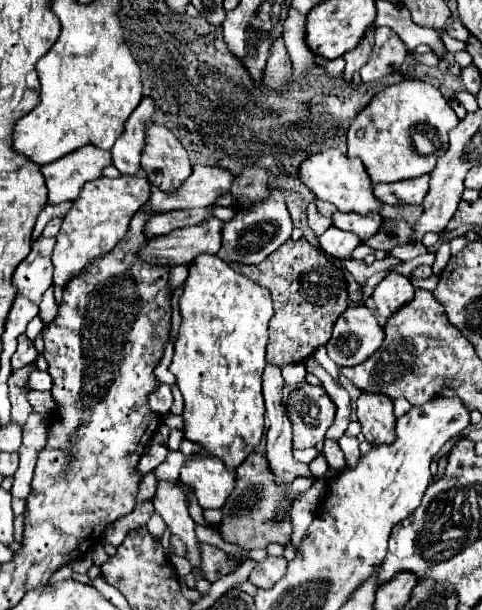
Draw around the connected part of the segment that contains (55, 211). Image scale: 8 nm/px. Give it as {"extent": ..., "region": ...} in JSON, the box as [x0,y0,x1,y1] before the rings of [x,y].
{"extent":[33,202,71,240],"region":[[[69,202],[59,204],[59,206],[45,206],[45,208],[41,210],[41,214],[37,216],[37,222],[35,222],[35,228],[33,228],[33,240],[39,238],[39,234],[43,232],[45,224],[47,224],[51,218],[55,218],[55,216],[65,216],[65,212],[67,212],[69,206],[71,206]]]}

